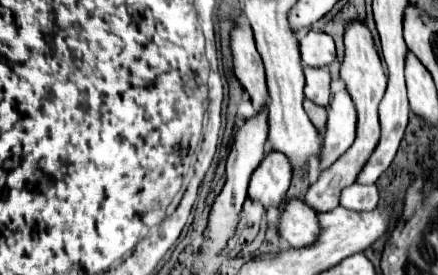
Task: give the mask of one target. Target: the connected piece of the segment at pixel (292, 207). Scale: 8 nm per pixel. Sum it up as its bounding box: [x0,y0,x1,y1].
[277,197,319,247]

